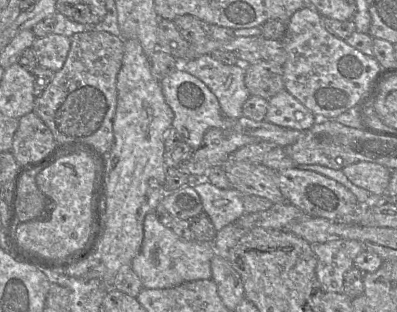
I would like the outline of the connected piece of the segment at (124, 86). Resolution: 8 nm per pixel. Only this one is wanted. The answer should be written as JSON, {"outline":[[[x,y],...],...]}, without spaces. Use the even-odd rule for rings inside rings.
{"outline":[[[135,39],[124,40],[122,66],[117,75],[117,106],[113,120],[114,143],[106,159],[106,197],[103,229],[97,254],[105,266],[101,280],[108,289],[118,271],[139,253],[147,213],[155,212],[165,192],[165,135],[172,127],[173,111],[167,105],[160,82],[151,73],[149,58]]]}

